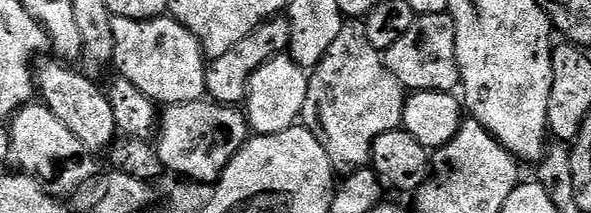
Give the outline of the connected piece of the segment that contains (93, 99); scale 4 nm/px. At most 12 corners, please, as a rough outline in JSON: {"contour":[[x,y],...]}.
{"contour":[[40,60],[37,93],[88,151],[117,137],[110,96],[78,68]]}

